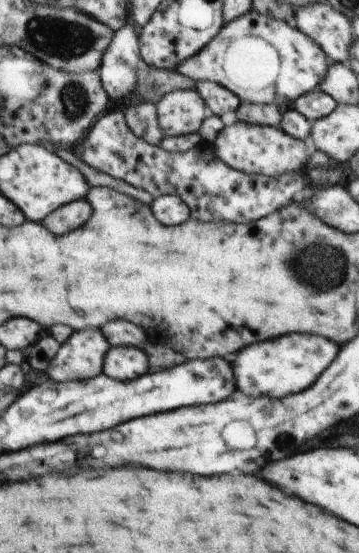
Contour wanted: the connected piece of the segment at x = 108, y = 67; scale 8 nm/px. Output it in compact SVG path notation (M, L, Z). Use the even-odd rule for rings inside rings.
M128 24L115 31L111 45L107 47L107 51L103 55L102 66L97 71L99 78L103 82L103 86L107 88L108 95L112 99L116 101L124 99L126 95L130 95L130 93L136 91L137 65L141 60L139 38L136 36L133 27Z

